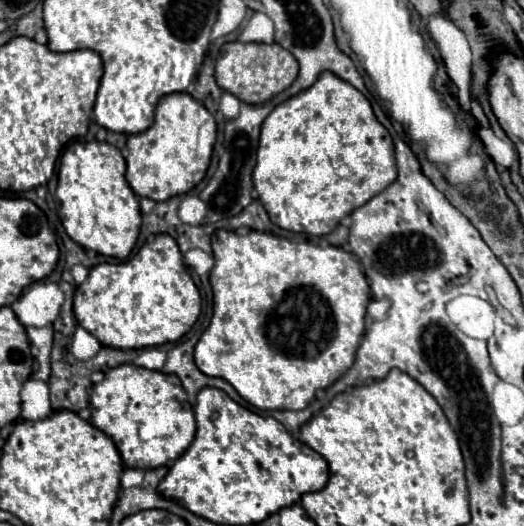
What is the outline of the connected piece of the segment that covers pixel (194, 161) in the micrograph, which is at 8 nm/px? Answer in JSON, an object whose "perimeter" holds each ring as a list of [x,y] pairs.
{"perimeter":[[[189,93],[161,97],[155,107],[153,125],[127,139],[127,183],[139,197],[153,201],[167,201],[169,197],[191,191],[207,173],[215,133],[213,115]]]}

